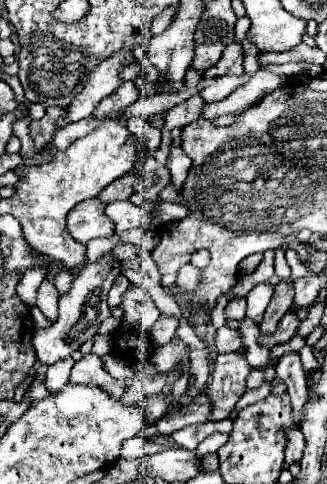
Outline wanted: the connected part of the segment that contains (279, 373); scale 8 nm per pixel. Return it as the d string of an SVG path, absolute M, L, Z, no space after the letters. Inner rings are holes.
M290 351L286 355L280 357L278 365L276 365L276 377L286 383L288 393L290 393L290 401L294 407L294 419L300 421L302 419L302 407L306 403L306 371L300 363L298 351Z

